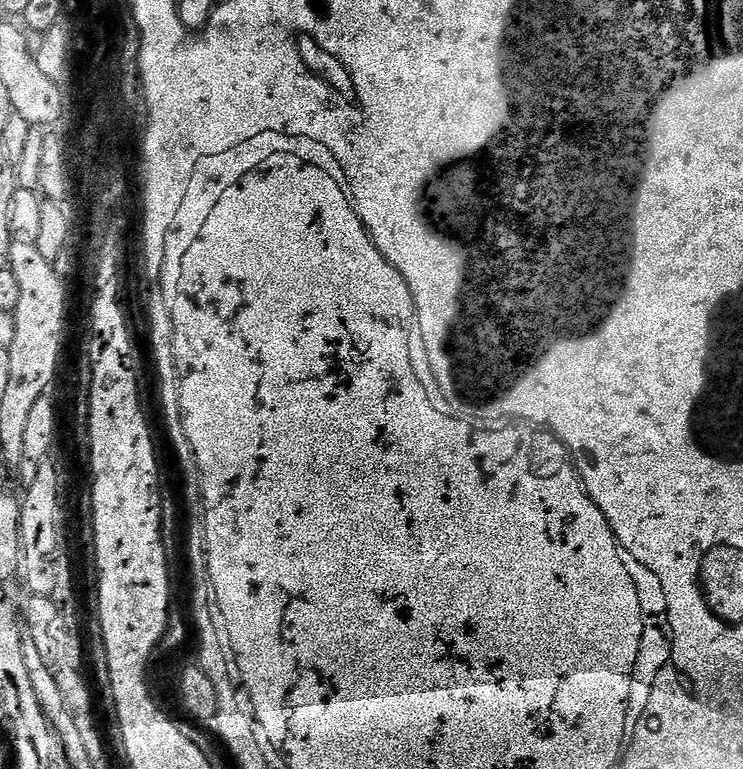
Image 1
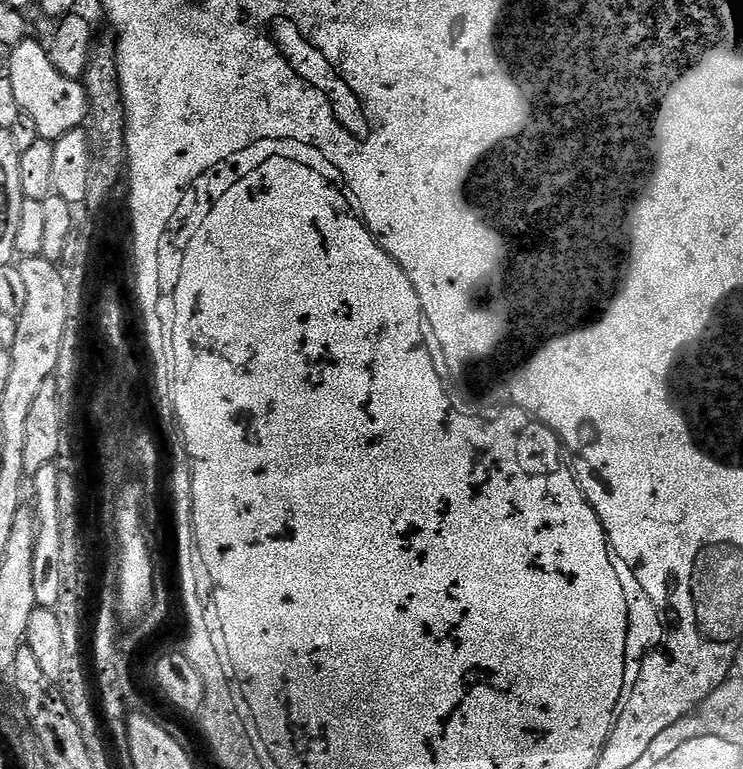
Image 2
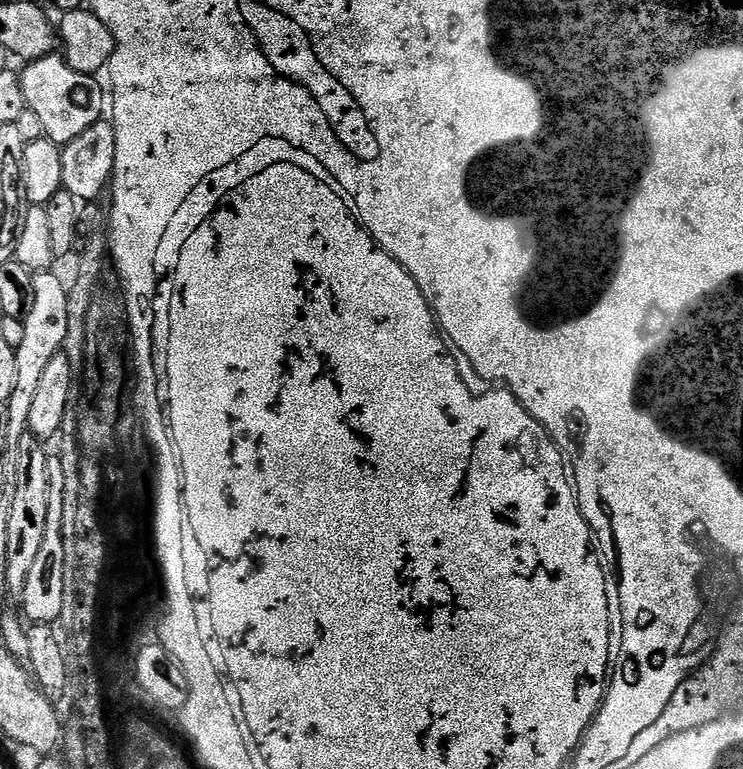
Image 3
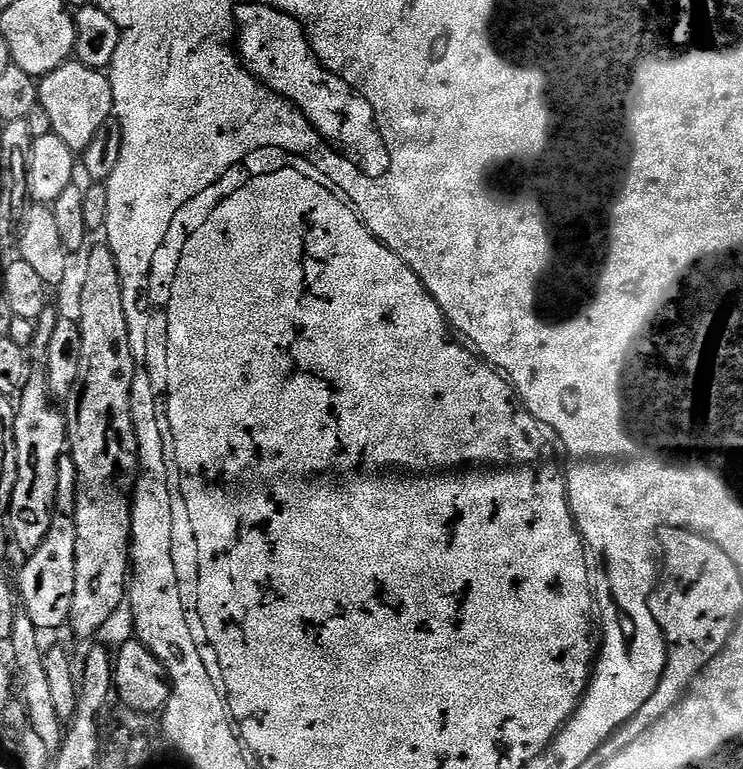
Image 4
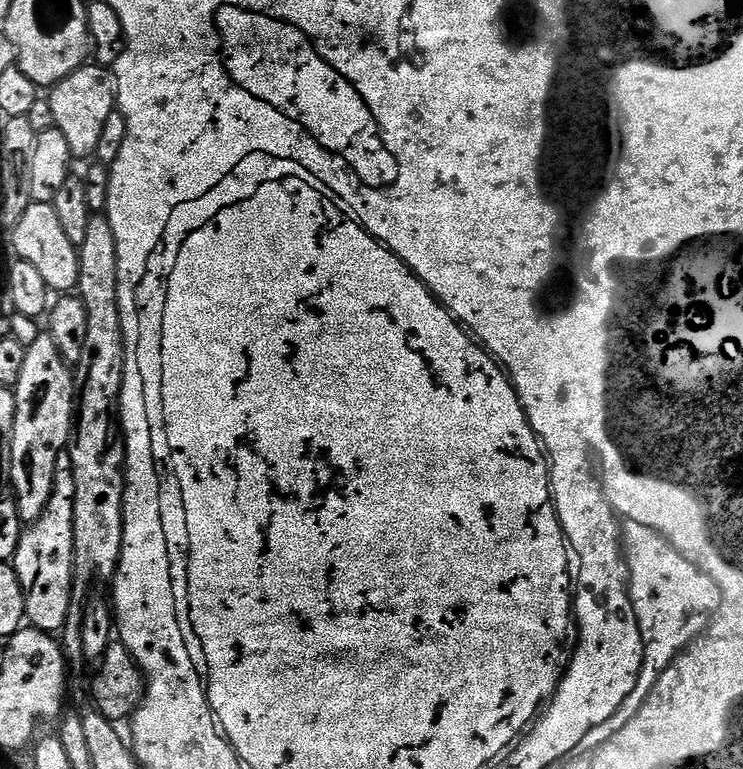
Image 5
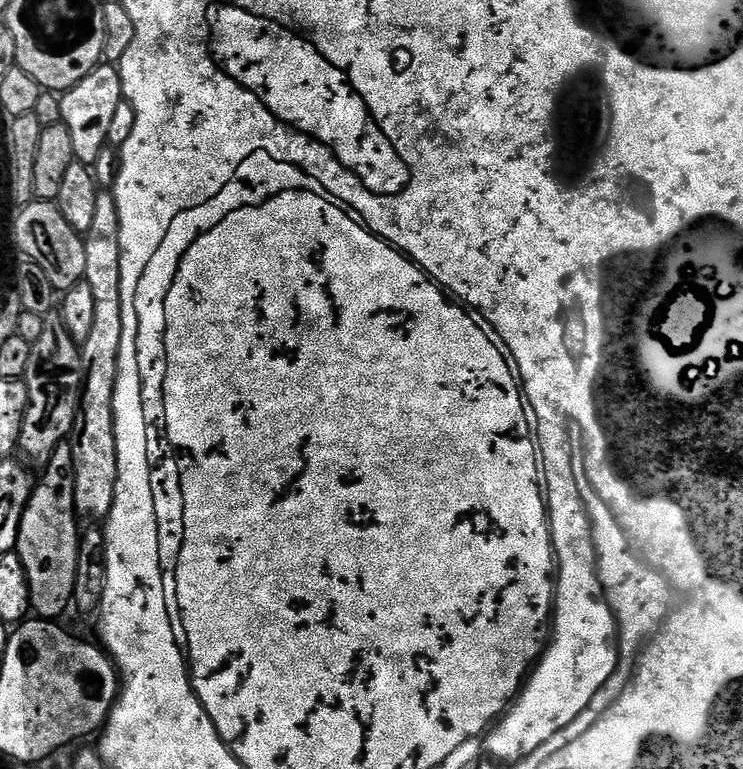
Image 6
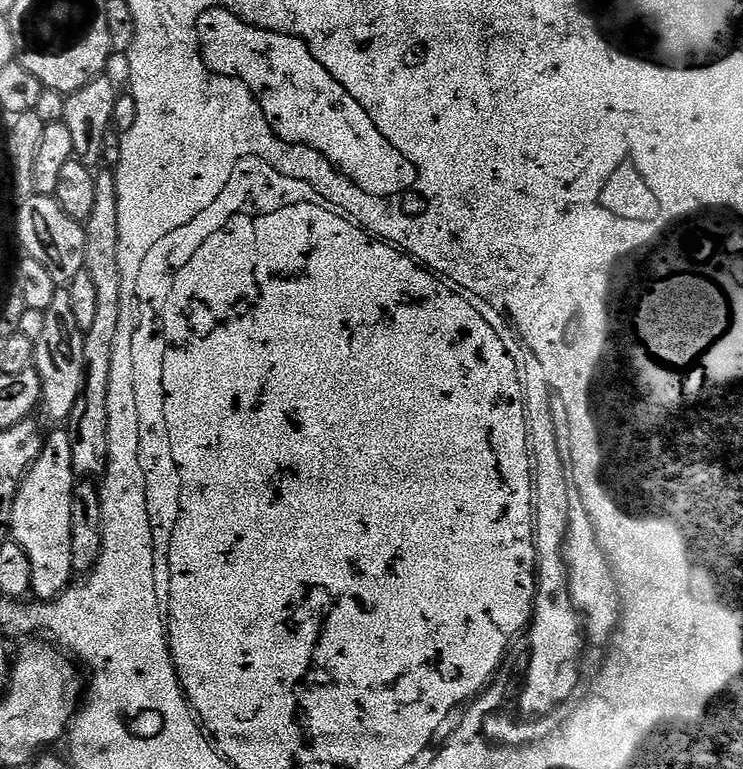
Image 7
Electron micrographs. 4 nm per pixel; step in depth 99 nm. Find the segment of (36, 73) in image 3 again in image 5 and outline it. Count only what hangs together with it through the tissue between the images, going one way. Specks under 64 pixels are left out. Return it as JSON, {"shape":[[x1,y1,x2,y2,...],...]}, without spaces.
{"shape":[[92,62,62,78,62,82,55,85,51,92,47,99,50,110,54,110,55,127,62,130,62,135,66,137,70,154,77,161,87,156,95,157,107,119,118,108,113,73,107,67]]}

